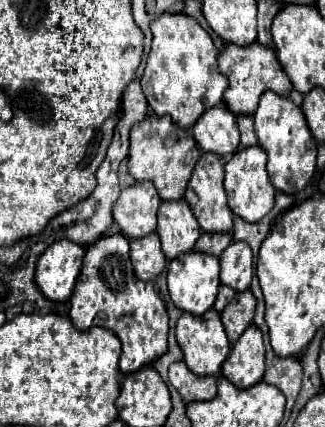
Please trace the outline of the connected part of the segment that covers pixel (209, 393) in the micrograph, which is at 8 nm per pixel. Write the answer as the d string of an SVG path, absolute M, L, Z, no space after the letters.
M184 362L170 366L170 384L180 392L182 400L212 400L216 396L216 376L194 376Z

